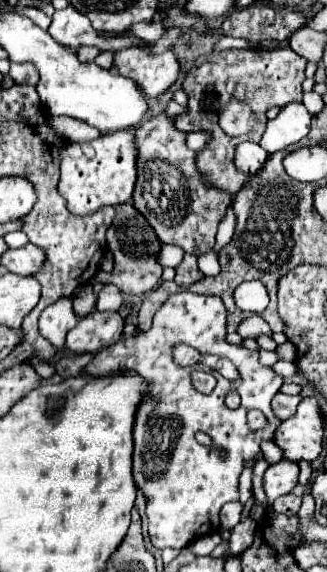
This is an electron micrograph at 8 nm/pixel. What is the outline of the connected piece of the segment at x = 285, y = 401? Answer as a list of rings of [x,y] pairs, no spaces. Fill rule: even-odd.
[[[279,392],[275,398],[273,398],[273,410],[275,414],[281,418],[281,420],[287,420],[295,414],[295,408],[297,404],[303,400],[303,396],[291,396],[291,394],[283,394]]]

